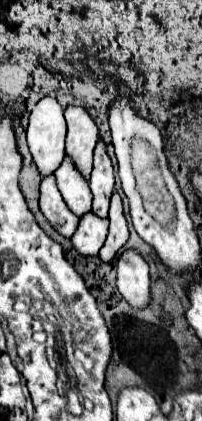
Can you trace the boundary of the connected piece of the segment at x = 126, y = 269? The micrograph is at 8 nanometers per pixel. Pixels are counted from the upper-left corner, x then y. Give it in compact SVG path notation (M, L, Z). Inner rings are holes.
M136 249L124 251L116 259L116 285L122 297L136 309L142 309L150 301L150 275L148 263Z

